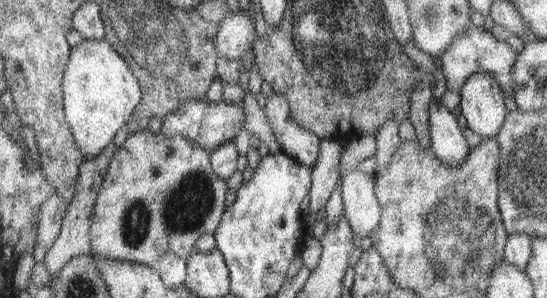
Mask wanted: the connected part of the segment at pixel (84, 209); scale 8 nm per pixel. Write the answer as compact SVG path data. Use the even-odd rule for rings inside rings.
M113 142L95 158L87 158L85 162L81 163L80 173L76 183L76 195L68 205L66 217L63 221L63 230L55 245L48 250L45 262L43 262L50 273L51 281L55 276L61 274L62 268L65 268L67 263L70 263L76 256L81 256L83 253L91 253L93 250L93 243L91 243L91 228L93 226L93 214L95 214L95 202L101 192L105 183L105 176L107 174L112 158L118 149Z

